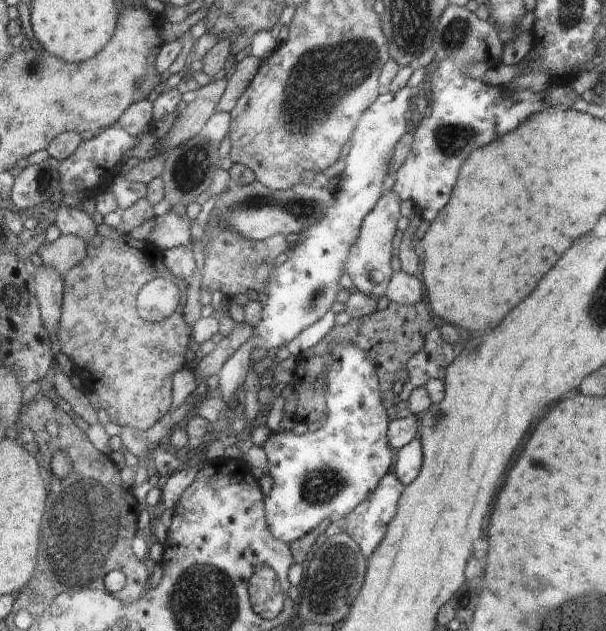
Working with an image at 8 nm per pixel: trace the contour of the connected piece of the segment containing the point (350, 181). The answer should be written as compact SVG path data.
M405 87L397 92L384 92L380 98L365 111L360 124L349 139L351 148L347 153L347 165L340 175L337 188L333 191L333 207L325 213L323 219L307 227L301 234L301 242L295 244L286 259L273 271L268 279L267 301L262 307L260 323L254 327L255 334L247 340L219 371L219 388L227 408L232 409L239 396L243 394L245 378L251 375L249 361L255 348L267 349L271 354L293 339L315 321L319 321L335 303L339 293L339 277L357 239L364 220L375 203L381 198L385 177L393 159L393 149L397 141L406 133L409 124L410 102L413 102L415 91Z

